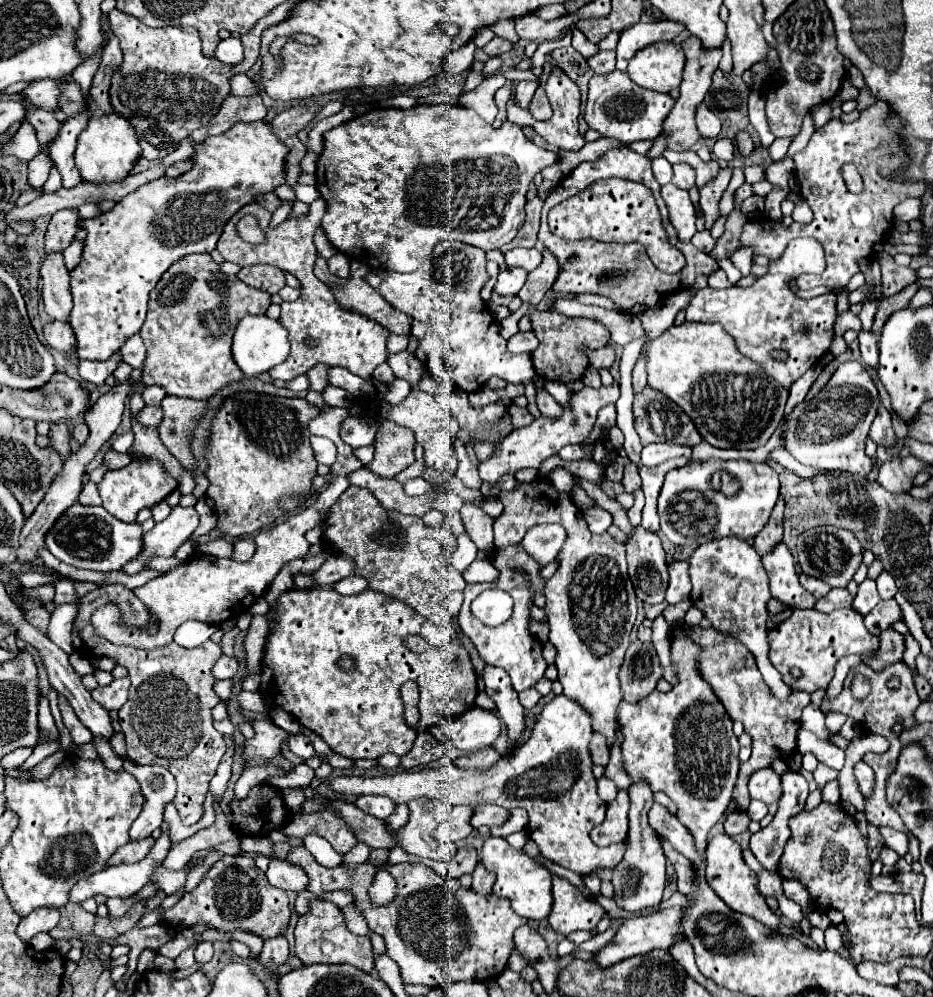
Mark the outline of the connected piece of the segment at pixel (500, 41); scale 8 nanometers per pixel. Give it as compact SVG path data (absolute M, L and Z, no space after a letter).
M494 36L494 38L484 46L484 50L486 50L490 56L504 54L504 52L508 52L508 48L512 48L512 42L506 40L506 38L498 38L498 36Z

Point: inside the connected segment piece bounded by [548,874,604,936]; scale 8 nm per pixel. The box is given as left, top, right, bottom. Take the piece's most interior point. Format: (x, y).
(571, 910)

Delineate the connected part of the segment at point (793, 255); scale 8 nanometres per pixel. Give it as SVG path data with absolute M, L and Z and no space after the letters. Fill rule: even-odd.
M796 238L788 244L784 256L778 262L770 262L770 270L768 274L764 274L762 278L758 278L758 282L754 282L748 288L740 288L740 286L730 286L726 290L714 290L714 288L702 288L690 302L690 306L686 308L686 320L688 322L718 322L736 342L736 348L750 360L754 360L756 364L760 364L766 372L766 376L770 376L772 380L776 380L780 386L784 386L786 390L792 386L792 382L796 382L808 368L812 368L818 358L822 358L828 348L830 342L834 338L834 320L836 320L836 296L834 294L822 294L816 296L812 300L800 300L796 298L794 290L790 288L790 280L794 280L798 274L802 272L814 272L814 270L822 270L824 268L824 252L822 246L818 244L818 240L812 238ZM774 350L782 350L788 354L786 360L776 360L772 356Z

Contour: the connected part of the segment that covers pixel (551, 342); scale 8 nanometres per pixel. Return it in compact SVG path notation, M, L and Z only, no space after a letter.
M534 310L530 314L530 320L532 320L532 330L540 340L538 348L532 352L532 366L536 374L544 380L556 380L564 384L580 380L588 366L586 350L602 348L610 340L610 332L600 322L590 318L570 318L550 310L544 310L544 312Z

